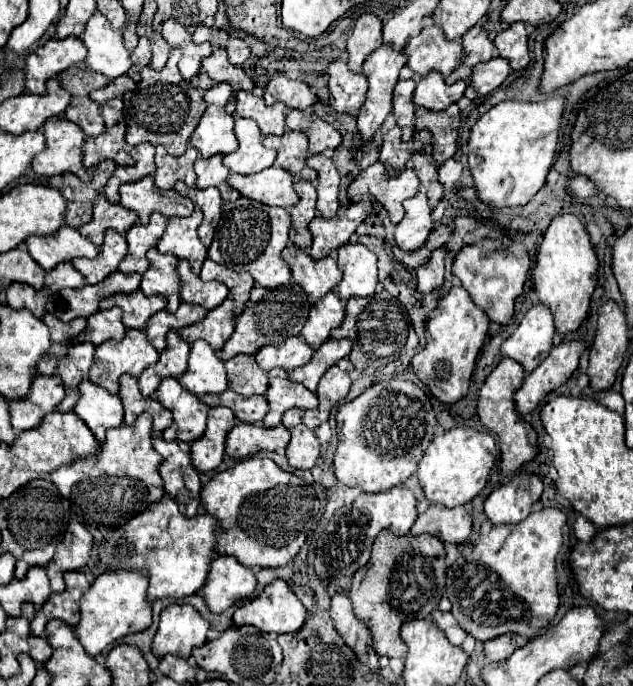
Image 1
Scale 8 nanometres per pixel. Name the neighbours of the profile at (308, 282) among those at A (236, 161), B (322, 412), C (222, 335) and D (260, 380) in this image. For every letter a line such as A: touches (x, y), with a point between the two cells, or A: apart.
A: apart
B: apart
C: apart
D: apart

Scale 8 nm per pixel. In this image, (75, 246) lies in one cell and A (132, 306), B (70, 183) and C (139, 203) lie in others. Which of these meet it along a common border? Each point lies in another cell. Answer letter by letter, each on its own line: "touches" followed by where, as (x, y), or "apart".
A: apart
B: touches (71, 227)
C: apart

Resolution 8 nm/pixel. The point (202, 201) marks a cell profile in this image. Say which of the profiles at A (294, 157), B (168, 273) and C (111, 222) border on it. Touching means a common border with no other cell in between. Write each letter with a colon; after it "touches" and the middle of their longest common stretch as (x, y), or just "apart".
A: apart
B: apart
C: apart

